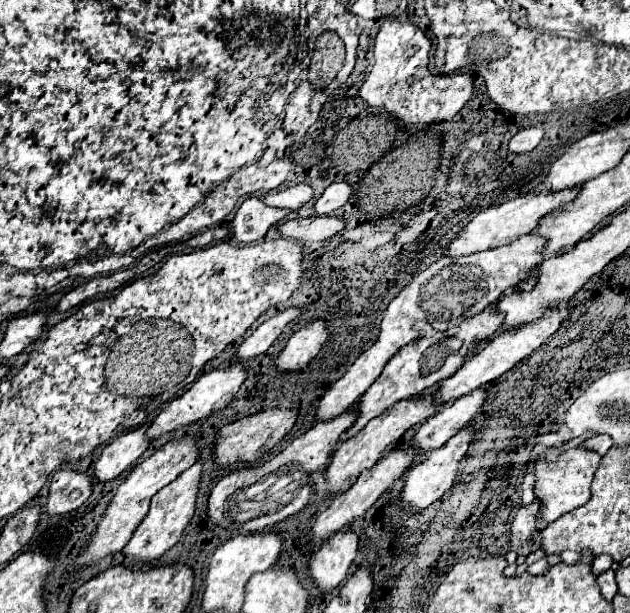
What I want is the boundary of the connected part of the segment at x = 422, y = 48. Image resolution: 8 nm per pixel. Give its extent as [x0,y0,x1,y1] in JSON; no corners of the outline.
[360,19,474,123]

